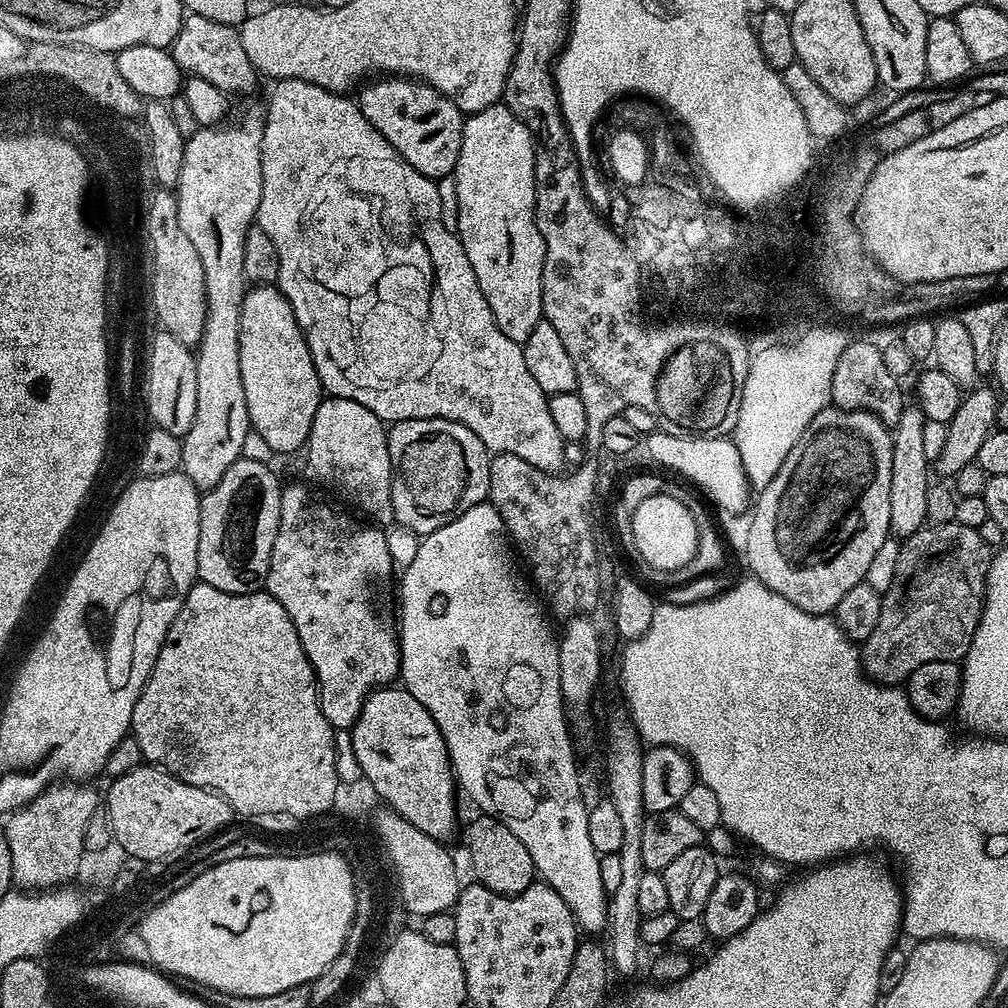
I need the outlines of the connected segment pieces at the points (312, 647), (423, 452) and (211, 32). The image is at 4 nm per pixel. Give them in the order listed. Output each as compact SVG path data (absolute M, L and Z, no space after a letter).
M288 484L283 485L280 494L280 521L278 522L278 534L274 538L274 550L270 550L270 566L268 567L268 577L264 583L264 588L278 601L282 610L290 614L290 622L294 622L294 630L298 630L298 642L302 642L302 650L310 662L310 666L316 675L316 683L320 689L320 705L322 714L326 714L326 722L337 730L351 729L360 716L362 706L371 692L378 688L391 685L400 674L400 642L397 633L376 613L376 604L372 601L372 587L376 580L383 576L388 576L392 572L392 548L388 545L388 540L384 537L385 529L372 522L365 522L363 519L355 520L352 516L347 516L344 512L339 512L336 508L331 508L328 504L323 504L320 500L312 497L312 492L307 488L309 485Z
M402 420L387 429L388 449L392 463L392 514L395 523L429 536L434 530L454 522L466 510L488 500L490 453L484 443L466 426L449 420Z
M185 15L170 51L181 73L206 78L210 86L218 86L218 90L225 94L244 96L256 88L256 67L250 62L250 58L246 58L242 38L235 27L212 22L206 17Z

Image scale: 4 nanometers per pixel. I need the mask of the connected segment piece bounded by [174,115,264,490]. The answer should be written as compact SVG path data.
M259 115L248 116L241 122L240 128L224 128L225 126L200 126L193 137L185 139L184 157L182 158L182 170L180 171L180 180L174 186L176 201L178 202L178 222L182 226L186 238L190 238L190 243L194 245L194 250L198 250L198 258L202 258L202 274L206 282L206 326L204 333L198 345L196 358L196 413L194 422L190 430L182 438L182 462L180 463L183 474L194 482L198 490L207 490L218 486L222 482L222 474L234 466L234 462L241 459L244 454L244 443L246 434L250 431L248 423L248 411L246 410L246 390L242 390L242 366L240 365L240 347L238 346L238 334L240 333L240 311L244 301L246 291L246 281L244 278L244 239L249 228L253 227L258 210L258 202L262 198L262 158L260 157L260 143L264 133L264 122Z

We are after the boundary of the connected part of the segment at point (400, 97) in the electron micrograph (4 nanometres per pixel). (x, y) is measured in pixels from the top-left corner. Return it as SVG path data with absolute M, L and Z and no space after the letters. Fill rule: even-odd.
M376 78L365 83L359 92L358 103L370 126L374 126L418 174L438 181L455 173L466 116L450 98L416 78Z

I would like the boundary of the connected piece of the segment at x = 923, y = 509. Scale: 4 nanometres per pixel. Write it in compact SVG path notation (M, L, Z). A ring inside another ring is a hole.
M906 406L898 418L898 422L891 429L892 461L890 462L890 522L891 535L896 538L912 536L919 528L925 527L928 516L928 472L930 476L930 462L926 458L922 430L924 429L924 411L919 406Z

